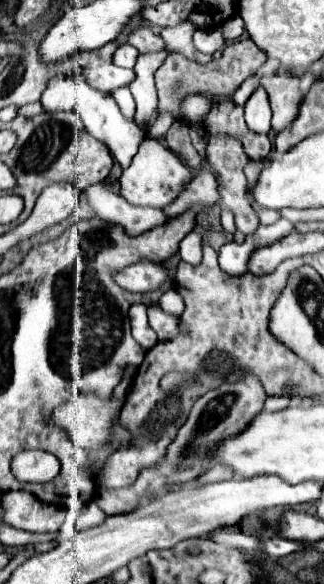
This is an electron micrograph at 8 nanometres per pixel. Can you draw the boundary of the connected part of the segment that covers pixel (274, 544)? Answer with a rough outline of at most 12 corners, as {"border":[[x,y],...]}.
{"border":[[271,536],[263,542],[271,558],[281,558],[305,548],[301,542]]}

